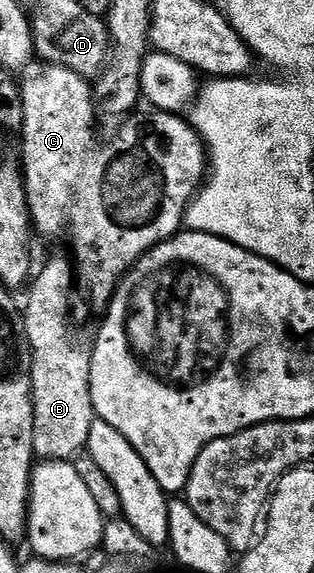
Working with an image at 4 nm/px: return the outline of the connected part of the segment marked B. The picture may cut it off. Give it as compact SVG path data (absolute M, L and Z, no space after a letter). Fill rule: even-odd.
M53 259L38 275L39 272L30 284L31 296L23 315L23 328L31 347L33 449L43 461L71 461L86 448L89 429L93 429L97 418L91 396L91 347L75 339L71 331L67 291L72 264Z

